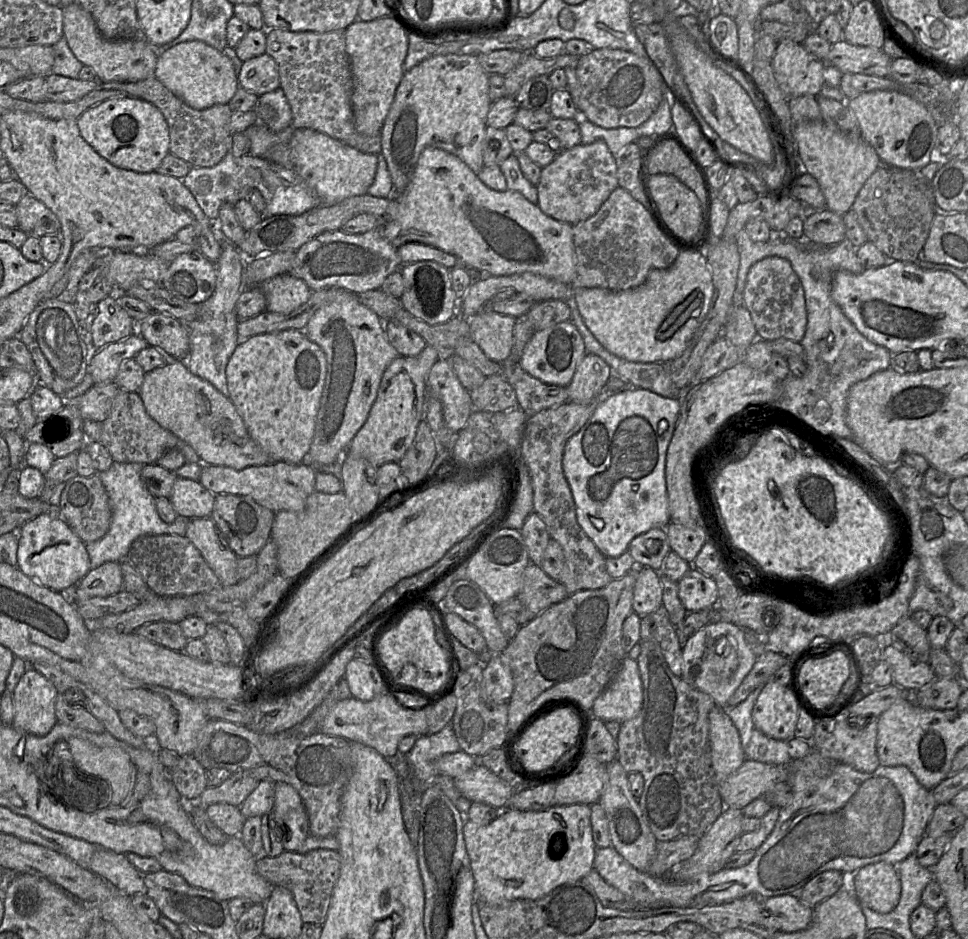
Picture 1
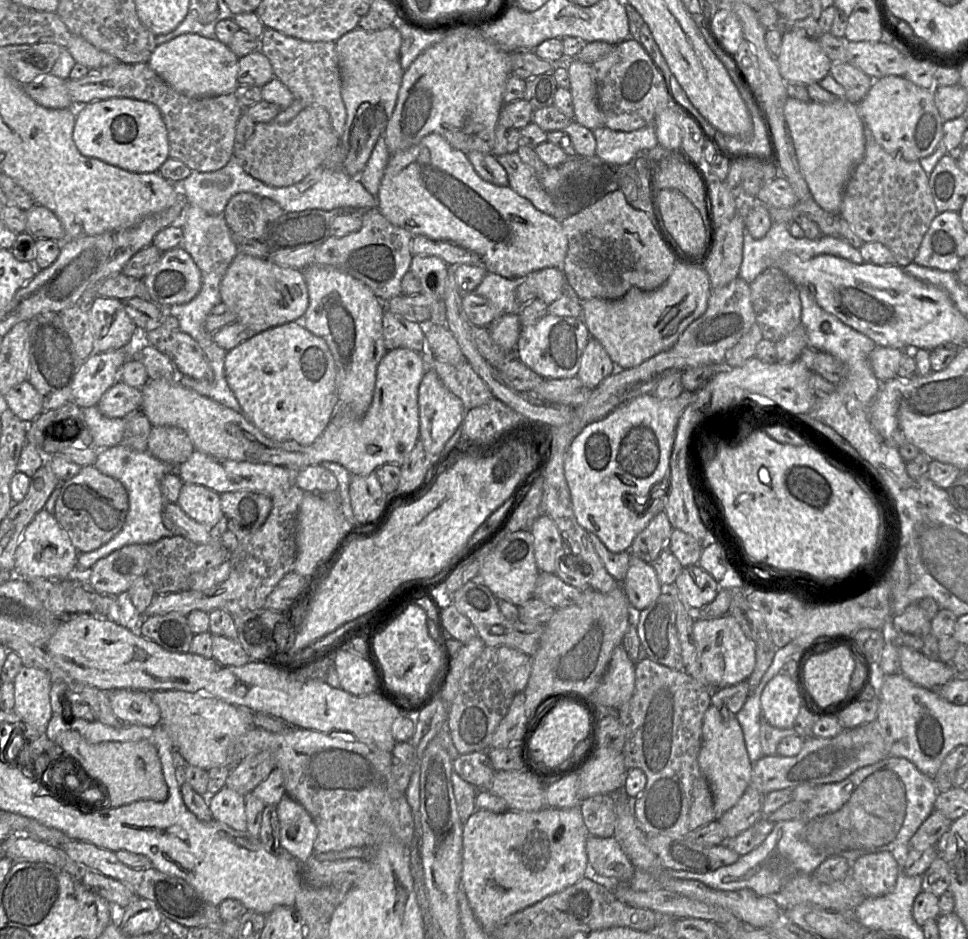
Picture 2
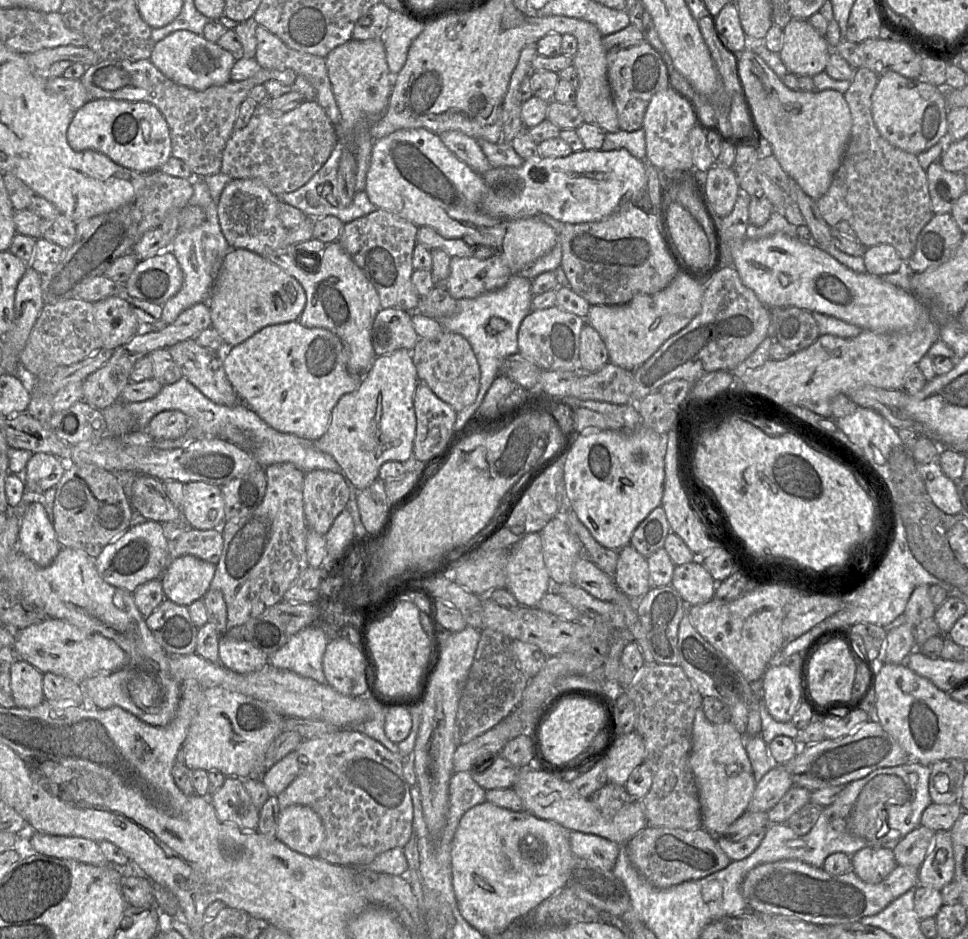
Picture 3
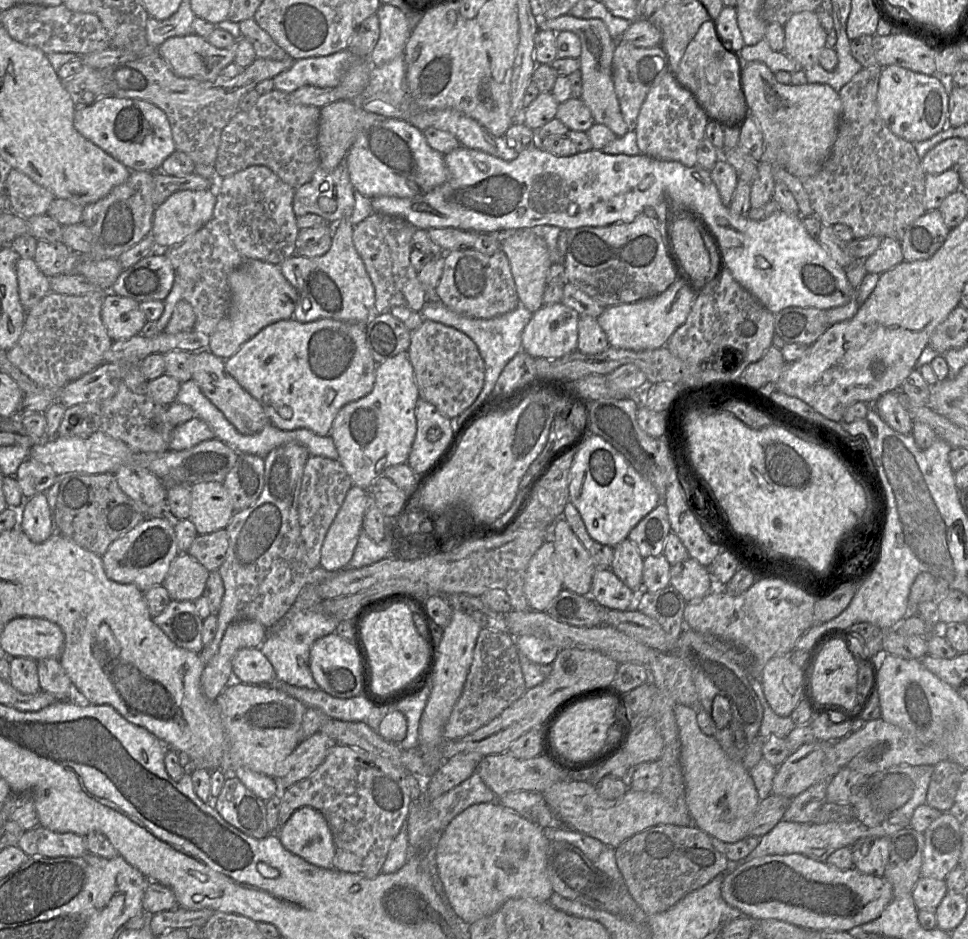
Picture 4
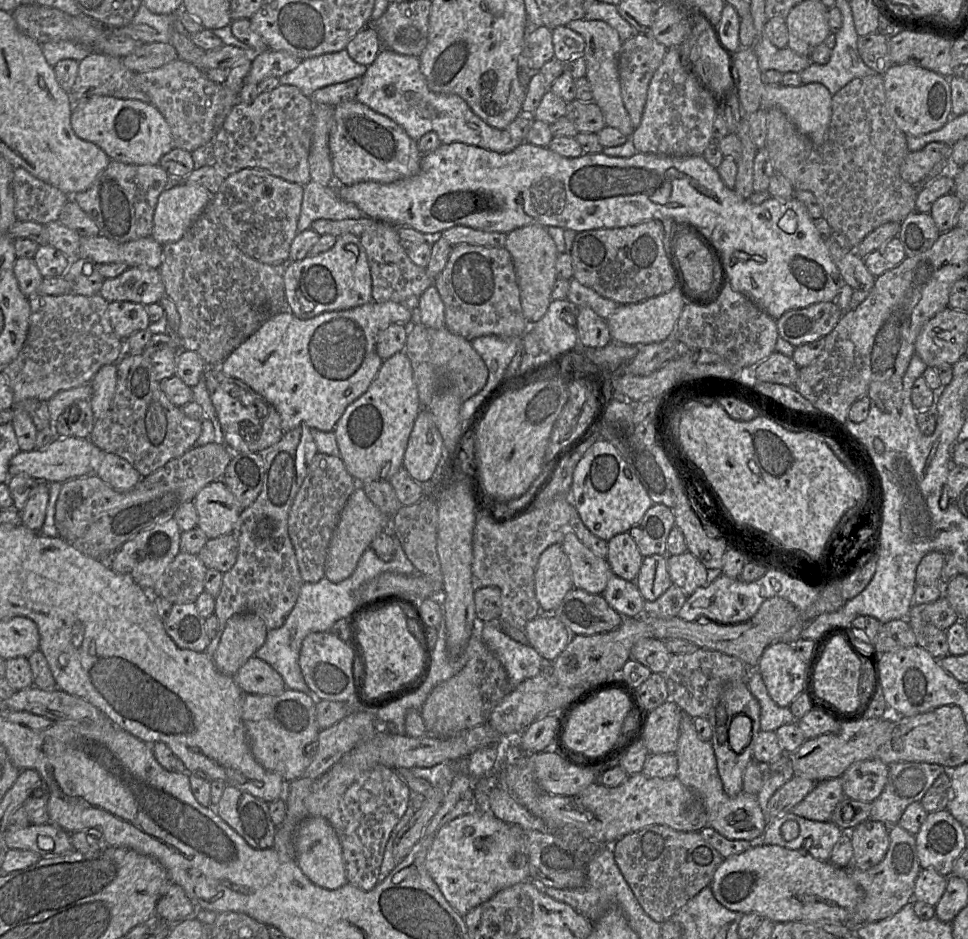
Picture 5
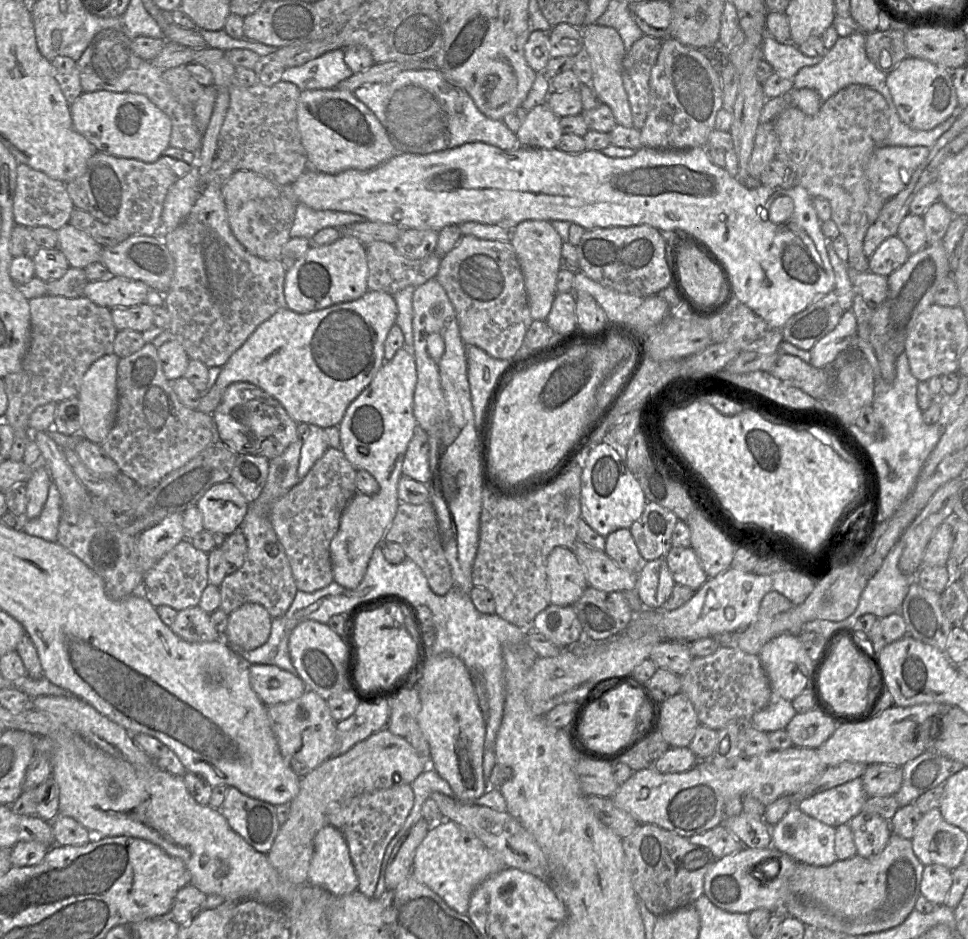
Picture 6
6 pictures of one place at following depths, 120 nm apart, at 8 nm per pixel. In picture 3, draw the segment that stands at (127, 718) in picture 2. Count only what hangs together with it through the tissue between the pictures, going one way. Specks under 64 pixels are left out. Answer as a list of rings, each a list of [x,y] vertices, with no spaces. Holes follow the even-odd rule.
[[[62,547],[49,566],[40,567],[17,550],[5,564],[3,579],[10,582],[27,604],[41,609],[48,618],[65,620],[84,631],[100,633],[125,651],[128,656],[126,666],[108,675],[94,676],[79,683],[89,706],[99,709],[118,706],[152,726],[165,726],[172,721],[179,706],[182,686],[169,672],[169,655],[157,643],[147,627],[145,618],[135,605],[133,594],[105,582],[97,572],[95,558],[82,550]]]

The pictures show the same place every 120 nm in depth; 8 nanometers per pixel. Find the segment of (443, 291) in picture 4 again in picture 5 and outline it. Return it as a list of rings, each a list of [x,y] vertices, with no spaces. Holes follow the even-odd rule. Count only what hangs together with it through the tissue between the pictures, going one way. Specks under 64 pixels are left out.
[[[454,246],[434,285],[445,306],[446,328],[468,341],[486,335],[522,337],[530,327],[523,314],[512,257],[505,247]]]

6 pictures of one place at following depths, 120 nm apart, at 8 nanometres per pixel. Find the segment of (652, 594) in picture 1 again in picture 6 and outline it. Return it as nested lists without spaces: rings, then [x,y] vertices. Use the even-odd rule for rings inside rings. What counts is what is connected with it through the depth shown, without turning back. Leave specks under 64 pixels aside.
[[[622,528],[610,533],[606,538],[604,552],[620,567],[640,574],[643,558],[638,550],[630,529]]]

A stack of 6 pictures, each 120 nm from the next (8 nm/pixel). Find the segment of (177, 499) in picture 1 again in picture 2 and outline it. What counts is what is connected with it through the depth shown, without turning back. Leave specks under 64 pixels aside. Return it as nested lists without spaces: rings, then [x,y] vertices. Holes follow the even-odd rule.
[[[183,483],[176,503],[196,522],[216,532],[221,526],[222,510],[217,492],[203,485]]]

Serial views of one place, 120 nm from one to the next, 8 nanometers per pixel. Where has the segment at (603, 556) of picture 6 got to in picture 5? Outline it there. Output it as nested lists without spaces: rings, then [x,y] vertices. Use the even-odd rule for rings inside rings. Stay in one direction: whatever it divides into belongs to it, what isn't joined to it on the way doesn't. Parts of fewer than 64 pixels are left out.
[[[569,530],[562,542],[563,550],[569,558],[570,570],[574,588],[582,589],[590,594],[602,595],[613,572],[607,559],[596,556],[577,537],[573,530]]]

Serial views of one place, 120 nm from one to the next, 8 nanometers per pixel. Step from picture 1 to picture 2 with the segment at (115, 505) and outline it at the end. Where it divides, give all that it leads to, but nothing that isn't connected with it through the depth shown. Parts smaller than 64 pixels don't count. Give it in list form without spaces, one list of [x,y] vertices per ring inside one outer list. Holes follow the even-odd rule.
[[[122,444],[98,449],[94,466],[101,473],[121,482],[128,494],[129,509],[122,529],[109,542],[94,551],[79,553],[75,570],[75,576],[78,577],[85,576],[99,559],[126,545],[151,544],[161,538],[173,536],[173,532],[162,521],[166,502],[161,492],[161,482],[167,473],[175,471],[175,467],[153,457],[148,451],[135,451]]]

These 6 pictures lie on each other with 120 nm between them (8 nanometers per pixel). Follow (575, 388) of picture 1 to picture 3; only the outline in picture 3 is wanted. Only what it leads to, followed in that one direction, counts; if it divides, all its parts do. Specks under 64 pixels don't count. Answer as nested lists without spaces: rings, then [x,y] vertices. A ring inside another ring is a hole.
[[[585,323],[580,334],[579,369],[593,373],[608,362],[608,350],[603,339],[590,324]]]

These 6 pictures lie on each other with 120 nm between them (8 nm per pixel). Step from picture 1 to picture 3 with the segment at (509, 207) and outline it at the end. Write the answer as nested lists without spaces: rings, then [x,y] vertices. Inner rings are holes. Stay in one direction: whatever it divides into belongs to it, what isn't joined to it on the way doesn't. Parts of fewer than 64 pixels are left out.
[[[425,128],[399,129],[374,141],[365,192],[379,209],[391,212],[418,227],[431,227],[447,239],[463,239],[473,245],[490,247],[512,274],[527,269],[538,258],[550,252],[558,242],[555,230],[538,217],[498,219],[485,214],[481,209],[482,199],[487,192],[483,176],[459,160],[442,142],[440,134]]]

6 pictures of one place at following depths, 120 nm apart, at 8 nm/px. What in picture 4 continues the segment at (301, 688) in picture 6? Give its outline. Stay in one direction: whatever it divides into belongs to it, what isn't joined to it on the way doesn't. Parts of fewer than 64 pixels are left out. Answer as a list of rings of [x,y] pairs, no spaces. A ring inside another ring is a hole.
[[[243,648],[232,659],[232,671],[240,683],[248,685],[273,685],[276,673],[260,648]]]

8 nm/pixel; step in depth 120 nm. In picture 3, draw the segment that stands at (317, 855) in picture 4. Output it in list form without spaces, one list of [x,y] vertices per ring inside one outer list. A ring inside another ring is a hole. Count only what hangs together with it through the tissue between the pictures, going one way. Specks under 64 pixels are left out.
[[[291,805],[279,812],[276,838],[290,849],[317,857],[325,838],[320,816],[305,805]]]

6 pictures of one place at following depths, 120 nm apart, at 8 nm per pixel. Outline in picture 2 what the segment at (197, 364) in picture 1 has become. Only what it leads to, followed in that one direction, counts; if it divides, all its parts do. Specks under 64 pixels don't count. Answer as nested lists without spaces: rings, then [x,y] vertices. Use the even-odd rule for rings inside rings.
[[[190,205],[185,214],[182,232],[182,248],[192,257],[201,272],[201,289],[190,302],[172,305],[166,309],[166,312],[178,320],[182,332],[191,336],[199,344],[213,371],[213,379],[211,381],[195,380],[188,376],[177,375],[177,382],[185,388],[194,390],[227,408],[242,413],[241,407],[225,378],[227,351],[215,343],[212,334],[208,333],[204,327],[209,312],[221,303],[220,284],[229,265],[238,254],[237,247],[231,237],[231,231],[226,224],[224,215],[211,216],[195,205]]]

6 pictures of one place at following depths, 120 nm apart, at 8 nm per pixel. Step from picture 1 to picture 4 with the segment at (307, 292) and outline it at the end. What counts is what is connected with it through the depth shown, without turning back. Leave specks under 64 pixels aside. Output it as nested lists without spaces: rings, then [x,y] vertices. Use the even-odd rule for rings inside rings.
[[[245,259],[229,276],[231,300],[226,316],[209,336],[207,350],[227,360],[266,326],[291,319],[298,300],[296,289],[281,272],[279,265],[257,259]]]

